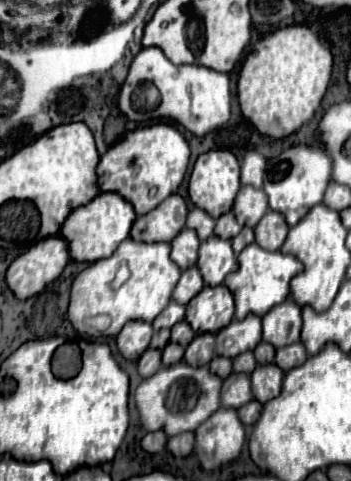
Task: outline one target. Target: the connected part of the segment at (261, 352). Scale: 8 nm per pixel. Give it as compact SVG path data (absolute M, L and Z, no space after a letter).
M259 343L259 347L255 347L255 359L259 365L267 365L275 359L275 347L271 347L269 343Z

